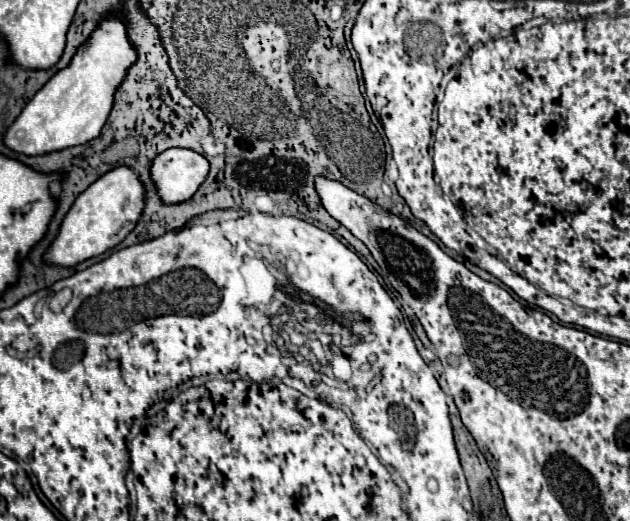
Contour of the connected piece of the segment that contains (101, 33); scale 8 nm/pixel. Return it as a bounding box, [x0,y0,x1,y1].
[4,10,138,156]

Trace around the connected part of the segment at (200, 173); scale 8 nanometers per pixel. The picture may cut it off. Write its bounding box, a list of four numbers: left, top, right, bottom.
[152,148,210,204]

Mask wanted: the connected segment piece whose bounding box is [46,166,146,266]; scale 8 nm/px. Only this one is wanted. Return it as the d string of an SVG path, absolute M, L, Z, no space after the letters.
M116 166L108 170L76 198L60 226L56 240L46 252L46 260L58 266L74 266L114 248L126 238L126 234L134 230L144 212L144 200L146 188L130 166Z

